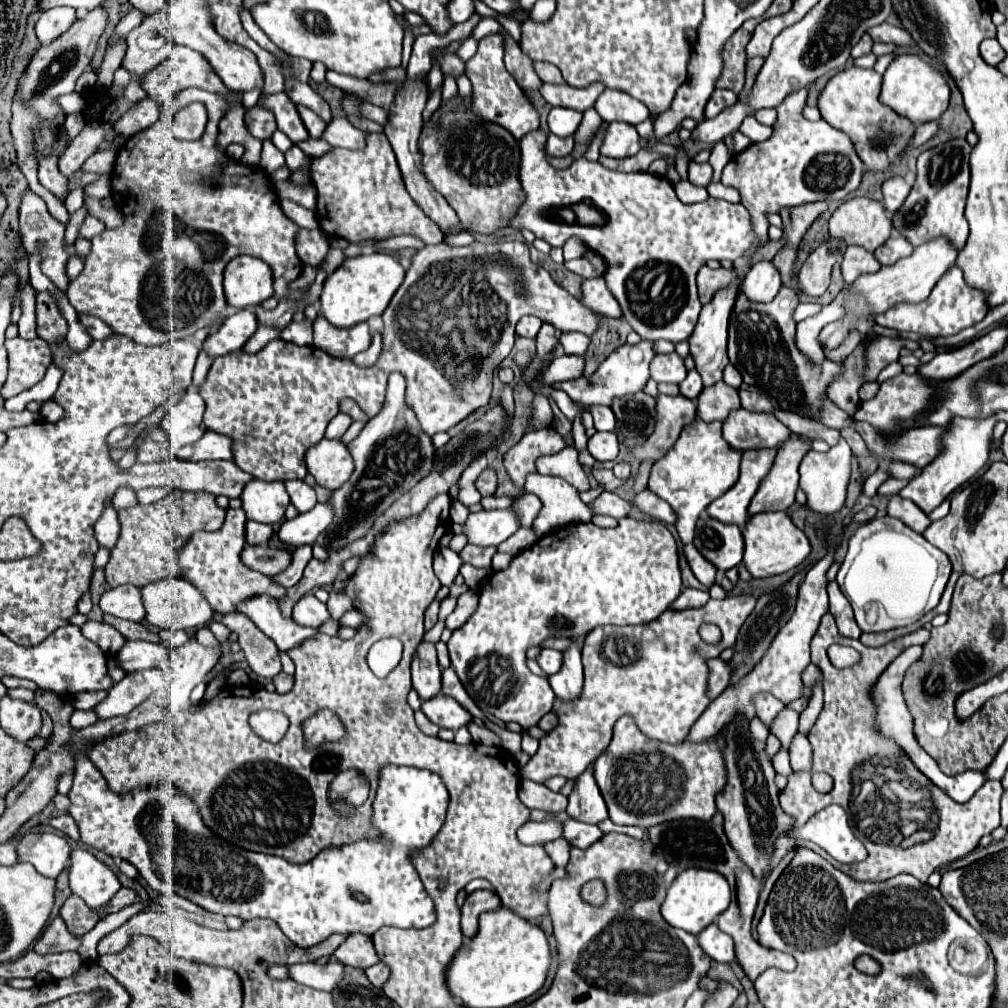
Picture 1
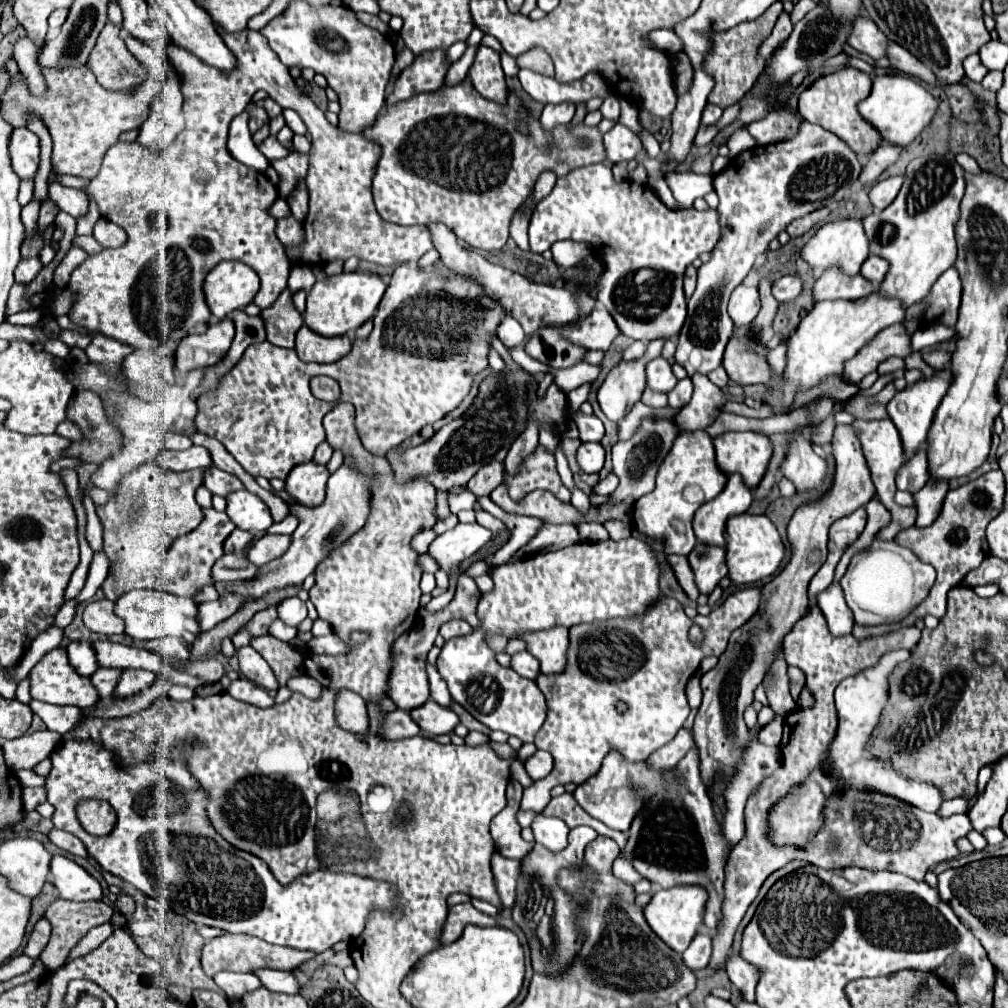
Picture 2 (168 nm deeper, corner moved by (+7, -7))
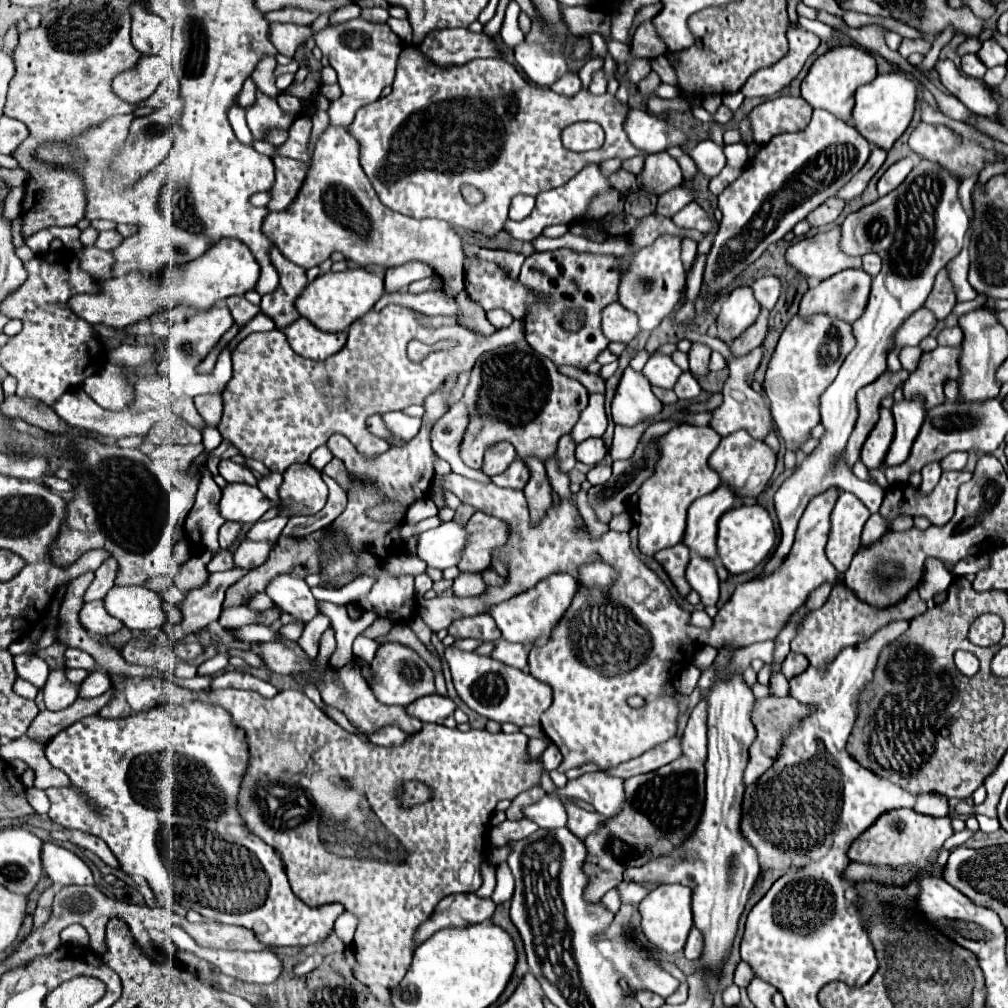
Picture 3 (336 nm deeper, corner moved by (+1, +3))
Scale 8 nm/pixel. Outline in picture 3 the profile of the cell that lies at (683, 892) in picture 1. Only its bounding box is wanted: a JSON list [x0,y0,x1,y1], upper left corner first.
[640,884,692,954]

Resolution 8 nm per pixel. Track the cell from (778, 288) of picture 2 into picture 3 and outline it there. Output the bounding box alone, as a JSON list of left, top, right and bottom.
[750,276,782,310]

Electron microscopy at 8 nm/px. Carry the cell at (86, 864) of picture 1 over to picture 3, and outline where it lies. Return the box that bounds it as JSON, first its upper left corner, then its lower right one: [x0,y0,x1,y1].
[42,842,94,886]

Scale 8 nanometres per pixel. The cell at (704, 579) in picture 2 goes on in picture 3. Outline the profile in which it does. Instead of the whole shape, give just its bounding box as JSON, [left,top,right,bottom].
[686,554,718,606]

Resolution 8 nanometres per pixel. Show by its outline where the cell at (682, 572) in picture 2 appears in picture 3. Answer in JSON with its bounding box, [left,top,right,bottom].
[654,544,692,596]

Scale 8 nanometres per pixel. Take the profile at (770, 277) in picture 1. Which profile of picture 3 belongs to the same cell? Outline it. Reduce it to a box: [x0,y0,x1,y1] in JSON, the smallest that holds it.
[718,286,760,342]

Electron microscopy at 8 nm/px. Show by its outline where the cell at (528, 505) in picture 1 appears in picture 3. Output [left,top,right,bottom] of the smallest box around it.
[492,460,530,490]

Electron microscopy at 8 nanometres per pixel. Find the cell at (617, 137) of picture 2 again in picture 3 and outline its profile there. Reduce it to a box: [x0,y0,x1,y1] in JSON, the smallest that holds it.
[624,108,686,154]

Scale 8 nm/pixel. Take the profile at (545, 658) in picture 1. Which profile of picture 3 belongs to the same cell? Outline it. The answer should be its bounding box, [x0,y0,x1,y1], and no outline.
[492,640,528,672]

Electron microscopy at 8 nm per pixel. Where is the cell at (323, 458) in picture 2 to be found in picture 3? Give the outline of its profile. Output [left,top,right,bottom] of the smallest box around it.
[308,444,332,470]

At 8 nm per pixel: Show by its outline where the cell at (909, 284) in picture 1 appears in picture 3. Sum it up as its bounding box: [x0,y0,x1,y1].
[764,314,856,452]

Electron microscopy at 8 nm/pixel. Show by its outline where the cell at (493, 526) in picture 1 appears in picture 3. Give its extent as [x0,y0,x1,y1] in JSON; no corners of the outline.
[418,522,468,570]

